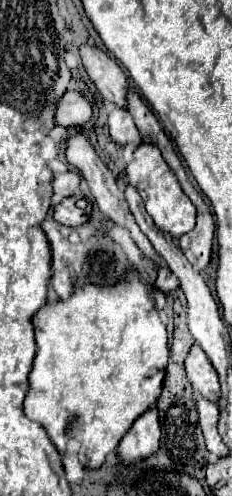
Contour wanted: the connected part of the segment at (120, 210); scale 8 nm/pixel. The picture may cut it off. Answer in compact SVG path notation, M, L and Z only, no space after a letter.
M73 134L69 140L67 140L67 162L73 164L81 176L87 180L89 188L91 188L91 194L95 196L95 202L99 206L99 210L109 216L117 226L123 226L131 232L131 238L135 240L135 244L143 250L143 254L153 260L157 266L167 266L163 264L163 260L159 260L159 256L155 256L155 248L151 248L151 244L147 244L147 238L143 236L143 232L139 232L139 226L135 224L135 216L131 216L131 210L127 208L127 200L123 196L123 192L117 188L117 182L115 182L115 176L111 174L111 170L101 162L101 158L95 154L95 150L87 144L87 138L83 134Z

